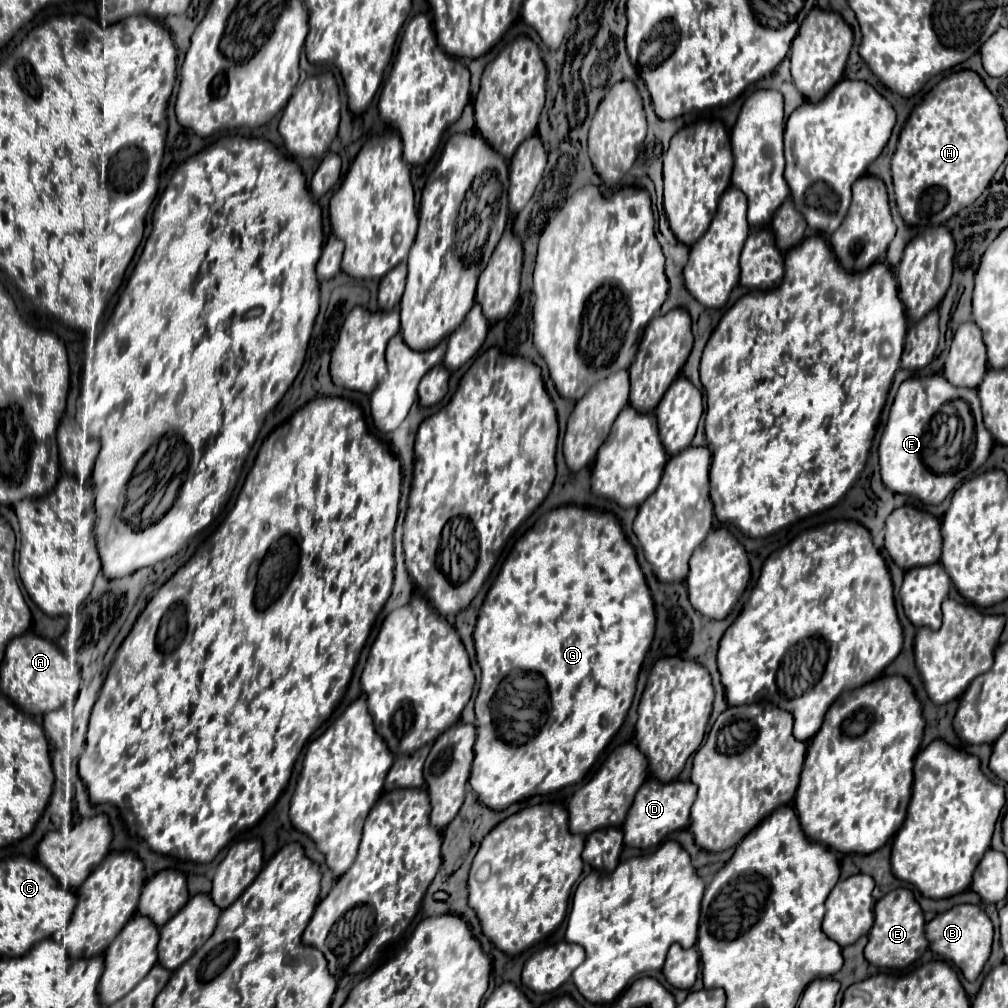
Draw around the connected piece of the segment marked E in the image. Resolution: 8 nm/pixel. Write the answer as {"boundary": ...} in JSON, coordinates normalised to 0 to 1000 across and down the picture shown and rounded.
{"boundary":[[[889,881],[873,891],[867,899],[867,919],[861,927],[861,937],[857,948],[863,956],[871,960],[899,960],[909,950],[913,950],[919,940],[921,933],[917,929],[917,905],[913,897],[907,893],[907,887],[899,881]]]}

